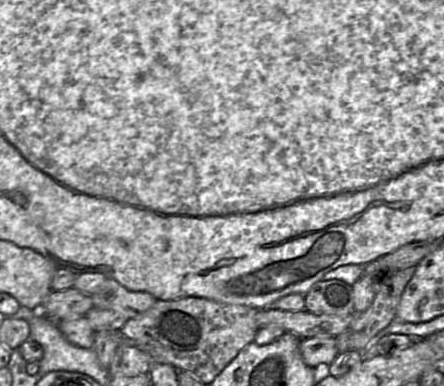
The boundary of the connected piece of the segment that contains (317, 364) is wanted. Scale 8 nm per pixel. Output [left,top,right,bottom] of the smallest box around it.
[299,336,339,369]

